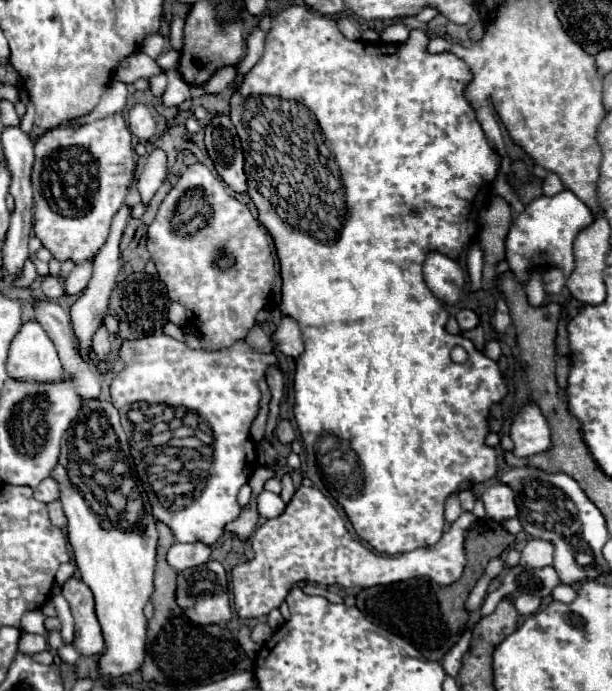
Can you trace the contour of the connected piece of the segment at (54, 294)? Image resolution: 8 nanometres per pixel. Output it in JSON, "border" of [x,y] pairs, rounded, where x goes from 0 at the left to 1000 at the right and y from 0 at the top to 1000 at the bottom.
{"border":[[[74,399],[74,402],[70,402],[67,420],[70,420],[70,425],[74,425],[80,434],[93,434],[96,428],[103,428],[100,405],[96,405],[96,402],[87,402],[87,399]]]}

